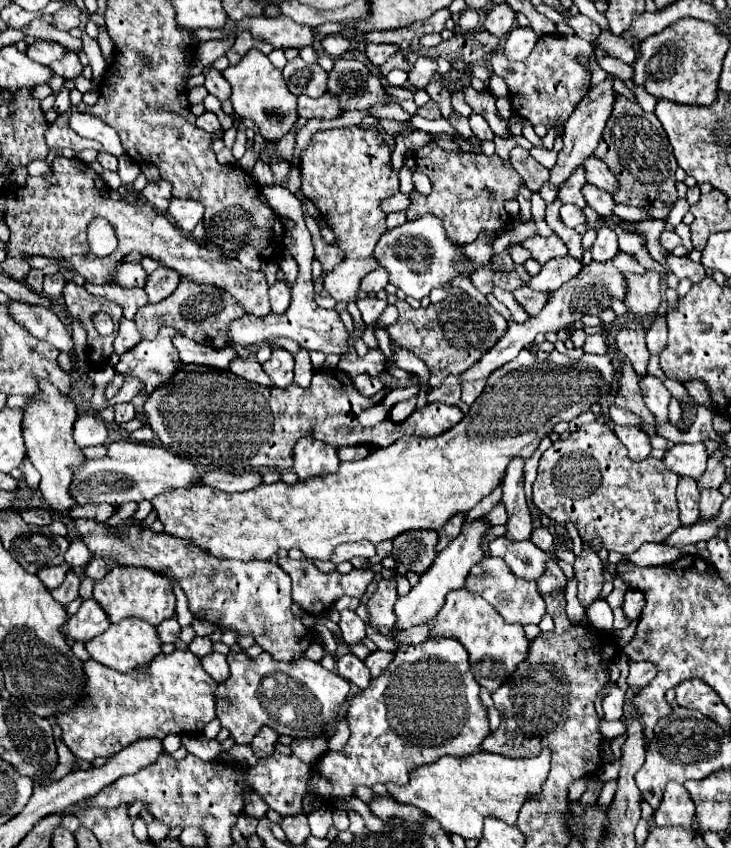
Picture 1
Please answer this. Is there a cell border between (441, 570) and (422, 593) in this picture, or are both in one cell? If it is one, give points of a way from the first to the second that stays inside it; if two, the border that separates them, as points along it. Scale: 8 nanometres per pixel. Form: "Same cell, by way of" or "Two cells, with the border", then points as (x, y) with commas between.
Same cell, by way of (433, 580)

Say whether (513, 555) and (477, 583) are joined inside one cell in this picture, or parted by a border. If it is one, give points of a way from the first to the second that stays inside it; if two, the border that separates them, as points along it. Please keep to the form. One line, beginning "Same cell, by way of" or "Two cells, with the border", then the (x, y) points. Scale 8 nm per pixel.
Two cells, with the border (489, 556), (501, 557), (501, 560), (504, 560), (505, 564), (509, 565), (511, 572), (516, 577), (537, 582)

